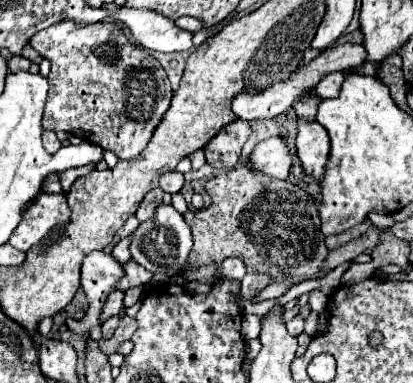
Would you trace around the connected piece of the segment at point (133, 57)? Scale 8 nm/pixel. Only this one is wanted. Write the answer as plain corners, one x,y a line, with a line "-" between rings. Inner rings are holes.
60,22
58,26
50,26
36,34
30,46
52,62
52,70
48,74
50,90
42,116
44,128
52,132
72,132
82,140
114,150
122,160
136,160
148,146
156,130
156,122
162,120
172,100
172,86
160,62
148,56
146,50
134,46
114,22
96,22
92,26

